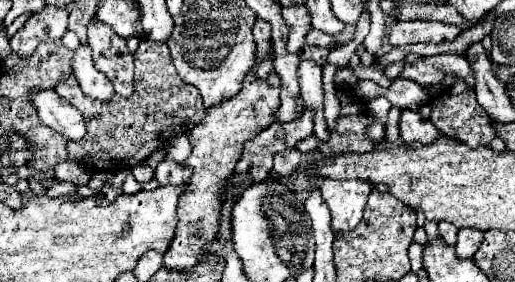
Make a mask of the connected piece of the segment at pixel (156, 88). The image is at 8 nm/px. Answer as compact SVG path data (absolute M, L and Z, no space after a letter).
M143 38L135 52L133 94L129 98L115 96L111 104L103 104L97 120L87 118L87 140L83 140L83 144L67 144L69 160L83 162L95 170L129 170L145 162L151 152L163 146L169 138L187 134L195 124L199 124L199 120L203 120L203 116L205 108L199 90L179 78L167 44Z

